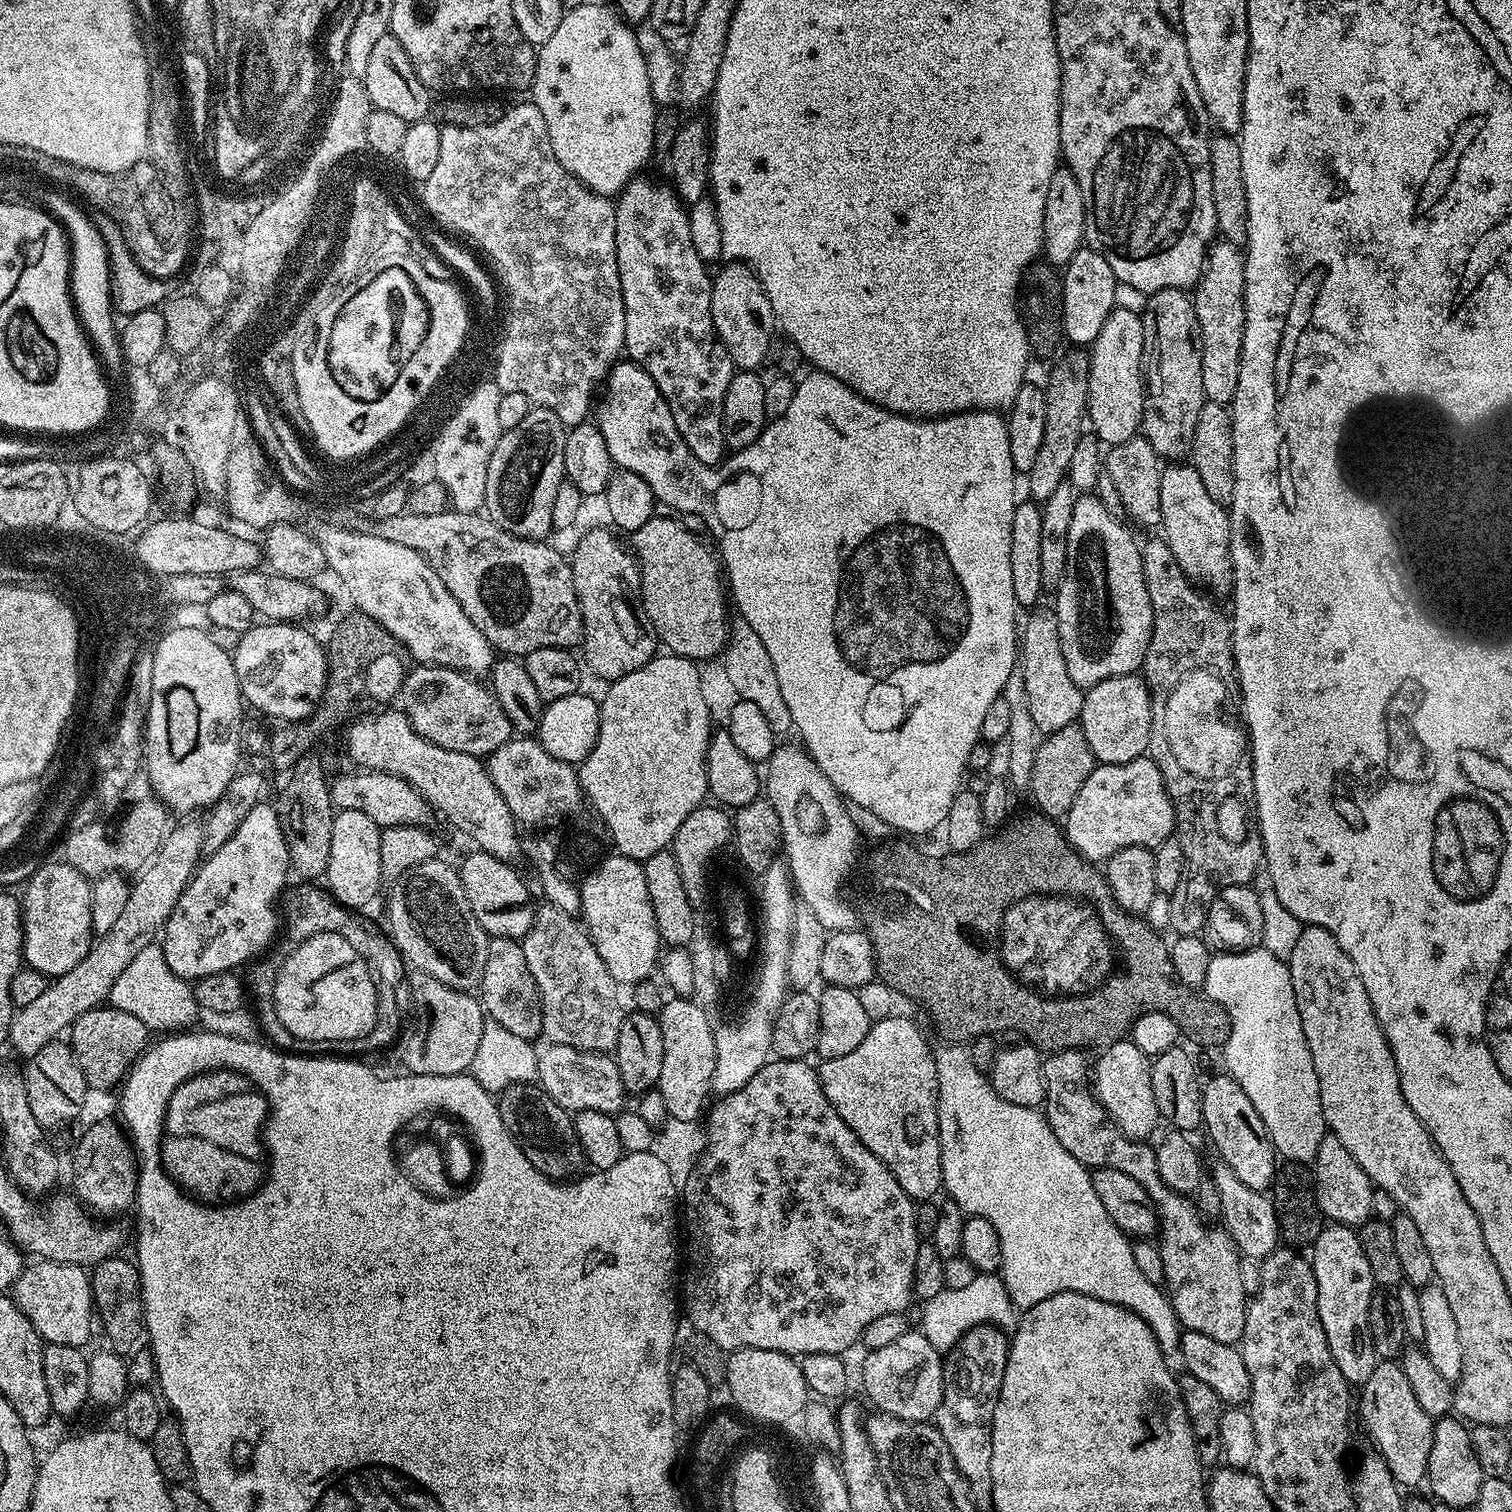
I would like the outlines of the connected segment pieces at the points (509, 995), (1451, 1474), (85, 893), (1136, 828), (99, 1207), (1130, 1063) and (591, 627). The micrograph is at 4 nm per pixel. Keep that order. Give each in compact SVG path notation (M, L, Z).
M501 936L489 939L486 970L478 985L478 999L484 1005L487 1019L498 1022L498 1026L510 1030L510 1034L533 1042L541 1039L544 1023L540 995L534 974L530 974L530 966L526 966L526 954L521 941Z
M1452 1414L1437 1419L1432 1425L1430 1462L1426 1477L1427 1487L1432 1487L1433 1494L1431 1493L1431 1495L1439 1503L1448 1507L1460 1507L1463 1510L1468 1510L1475 1505L1476 1500L1480 1497L1485 1479L1482 1466L1478 1466L1478 1458L1474 1458L1469 1425L1463 1419Z
M66 862L44 864L35 869L23 885L22 919L24 921L23 963L38 970L43 976L55 978L74 970L82 958L92 949L92 911L90 898L92 885L89 877L83 876Z
M1145 754L1121 764L1097 763L1090 778L1082 782L1082 790L1078 790L1074 806L1070 806L1062 831L1073 848L1085 860L1093 862L1106 862L1126 846L1142 846L1155 850L1162 841L1169 839L1176 831L1175 806L1172 805L1170 794L1163 784L1162 774L1150 755Z
M115 1119L96 1120L80 1136L76 1149L72 1152L72 1188L77 1200L88 1209L89 1212L100 1218L116 1218L119 1212L124 1212L136 1203L136 1187L140 1170L138 1157L134 1151L134 1145L126 1135L125 1129Z
M1130 1038L1114 1042L1099 1053L1090 1072L1090 1087L1096 1100L1120 1133L1131 1140L1147 1141L1156 1120L1161 1119L1151 1085L1152 1060Z
M608 528L590 529L577 542L572 556L570 552L574 590L578 594L584 623L582 660L604 682L638 670L658 652L658 637L644 613L640 597L640 565L635 555L616 541L617 533Z

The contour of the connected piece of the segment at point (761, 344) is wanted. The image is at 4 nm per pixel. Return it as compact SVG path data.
M739 262L725 263L725 267L715 276L711 290L711 320L720 341L727 346L727 352L731 356L732 365L741 371L753 371L759 369L764 358L767 359L771 351L772 337L776 330L775 316L770 306L769 298L754 271L746 264Z

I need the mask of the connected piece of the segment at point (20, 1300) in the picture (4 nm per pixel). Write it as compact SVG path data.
M36 1260L20 1273L12 1287L12 1297L45 1343L85 1347L94 1328L92 1283L79 1264Z

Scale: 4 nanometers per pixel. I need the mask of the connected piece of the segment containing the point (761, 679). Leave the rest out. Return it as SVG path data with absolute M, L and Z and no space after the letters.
M738 618L731 623L728 645L722 654L723 660L726 678L736 692L735 695L758 706L769 721L770 730L774 730L776 735L784 736L784 733L790 732L793 729L790 708L783 701L782 690L778 686L778 674L774 671L774 662L771 661L762 638L754 634L753 628L745 620Z

